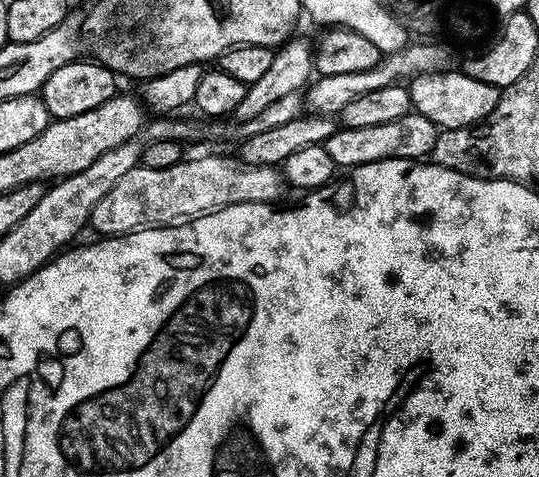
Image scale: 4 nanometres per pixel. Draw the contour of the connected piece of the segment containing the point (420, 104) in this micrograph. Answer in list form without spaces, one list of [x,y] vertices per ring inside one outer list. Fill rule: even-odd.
[[[441,70],[414,76],[407,81],[406,87],[412,99],[412,111],[422,114],[422,118],[430,118],[437,129],[468,128],[486,119],[498,106],[501,89],[490,86],[486,82],[478,82],[478,78],[470,78],[463,70]]]

